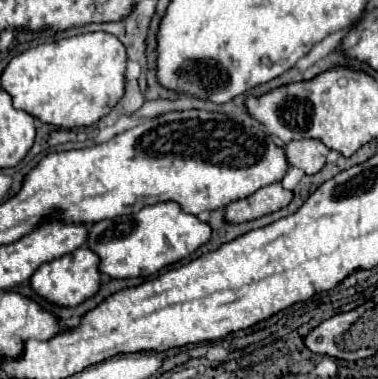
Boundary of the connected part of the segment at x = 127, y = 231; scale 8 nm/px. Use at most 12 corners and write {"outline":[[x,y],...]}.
{"outline":[[177,202],[101,220],[87,248],[109,278],[153,276],[209,240]]}

